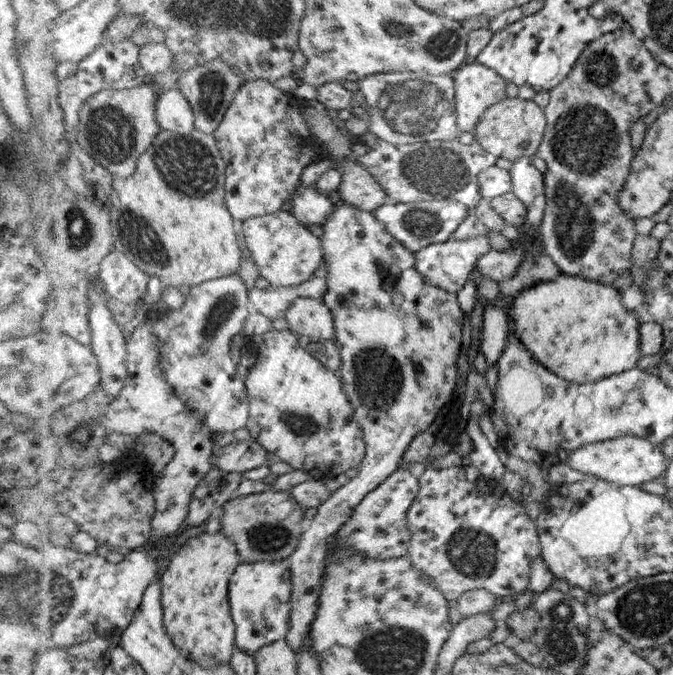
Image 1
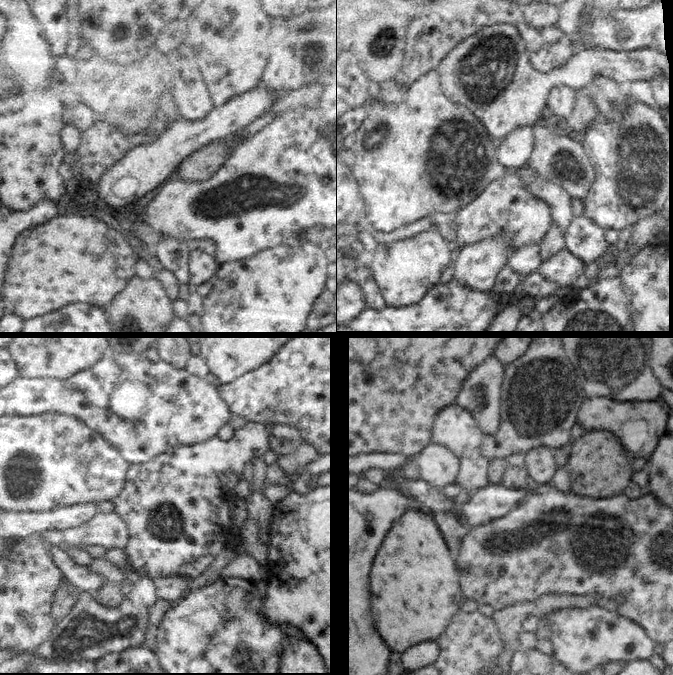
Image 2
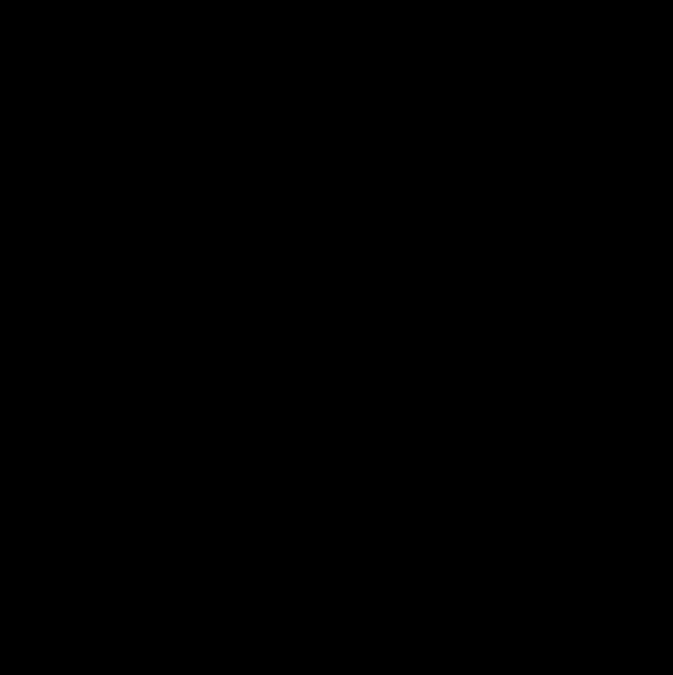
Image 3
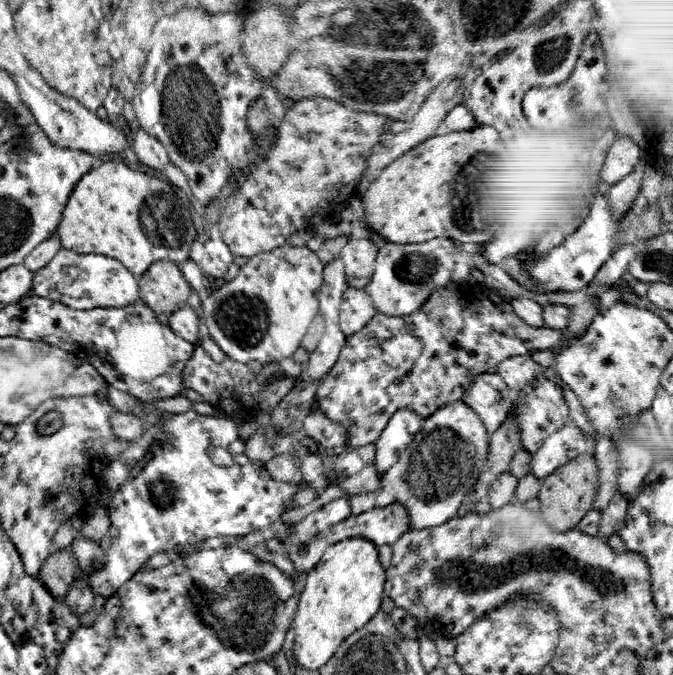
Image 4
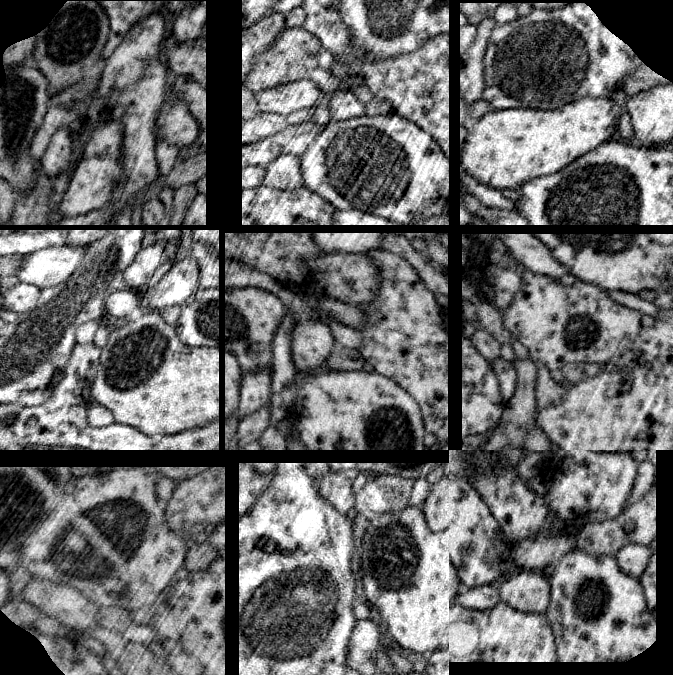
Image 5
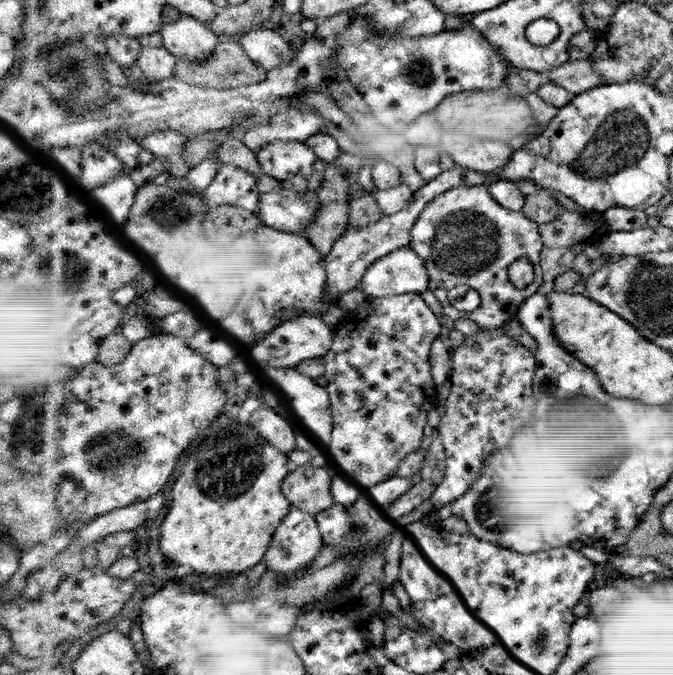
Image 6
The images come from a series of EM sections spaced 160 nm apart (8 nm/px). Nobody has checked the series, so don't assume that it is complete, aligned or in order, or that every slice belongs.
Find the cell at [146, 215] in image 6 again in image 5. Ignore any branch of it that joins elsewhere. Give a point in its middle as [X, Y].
[149, 373]

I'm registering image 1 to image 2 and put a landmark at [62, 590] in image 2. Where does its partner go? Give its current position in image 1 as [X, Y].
[525, 659]

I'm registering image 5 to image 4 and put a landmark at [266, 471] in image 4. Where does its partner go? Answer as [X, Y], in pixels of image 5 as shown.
[494, 309]

